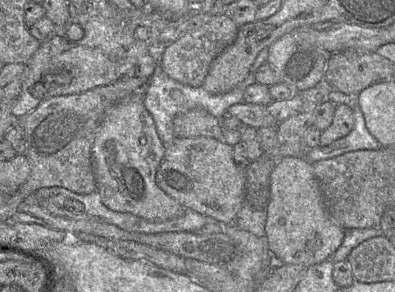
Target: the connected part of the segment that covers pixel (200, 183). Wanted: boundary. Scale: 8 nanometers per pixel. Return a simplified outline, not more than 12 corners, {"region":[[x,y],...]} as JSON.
{"region":[[204,136],[165,146],[156,184],[228,227],[245,203],[233,147]]}

